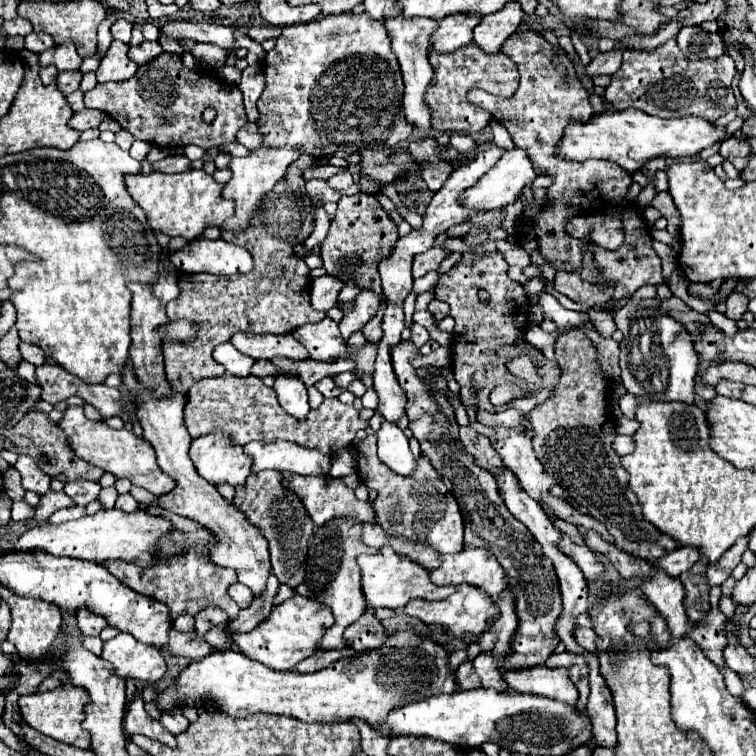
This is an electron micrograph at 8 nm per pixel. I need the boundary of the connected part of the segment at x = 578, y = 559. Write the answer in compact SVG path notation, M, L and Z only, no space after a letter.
M562 536L560 548L562 548L562 552L566 552L582 568L582 572L588 580L596 578L596 574L604 572L604 566L600 562L596 562L594 552L586 546L576 546L572 540L568 540L568 536Z

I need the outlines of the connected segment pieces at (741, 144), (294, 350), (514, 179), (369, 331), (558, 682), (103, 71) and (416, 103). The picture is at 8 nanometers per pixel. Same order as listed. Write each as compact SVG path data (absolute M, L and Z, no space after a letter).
M732 136L730 140L726 140L722 146L720 146L720 154L726 158L726 160L732 160L732 158L736 158L736 156L748 156L752 152L752 146L746 142L746 140L742 140L742 138L736 138L736 136Z
M240 332L232 338L232 344L254 360L272 360L274 356L284 356L292 360L308 360L308 352L290 334L250 334Z
M516 148L516 150L504 152L502 158L474 186L470 186L470 188L466 188L466 192L462 192L460 204L464 208L474 208L474 210L492 210L492 208L508 206L522 194L520 188L524 188L524 184L534 178L536 178L536 172L532 170L532 162L530 162L526 150Z
M382 302L382 306L380 306L380 310L378 310L378 314L362 328L362 334L366 336L366 340L370 340L370 342L374 342L374 344L378 344L378 340L382 338L382 330L380 330L380 320L382 320L382 308L384 308L384 302Z
M536 664L530 668L520 668L506 672L506 684L518 692L532 692L540 696L550 696L554 700L568 702L576 706L578 690L564 668L548 668L546 664Z
M114 40L96 70L98 82L122 82L136 74L138 66L128 58L128 44Z
M402 14L388 18L386 20L386 28L392 36L392 48L398 56L400 68L402 68L402 78L404 78L404 112L406 118L414 124L414 128L418 130L418 136L430 136L434 134L432 126L430 126L430 112L424 104L424 92L432 80L432 68L428 62L428 40L430 36L436 32L438 28L438 20L426 20L426 18L406 18Z

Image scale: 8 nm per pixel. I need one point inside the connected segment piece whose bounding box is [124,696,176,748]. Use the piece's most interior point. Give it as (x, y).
(137, 721)

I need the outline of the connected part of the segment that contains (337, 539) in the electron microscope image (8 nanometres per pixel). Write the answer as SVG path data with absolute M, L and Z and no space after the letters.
M334 518L334 520L328 520L324 526L316 528L310 540L308 558L306 558L306 586L314 594L314 600L326 604L336 618L334 626L324 634L318 654L324 650L344 648L346 640L342 634L346 626L356 622L366 610L366 598L362 592L360 568L356 564L356 558L358 554L376 554L378 550L366 546L360 534L362 534L362 522L354 518Z

